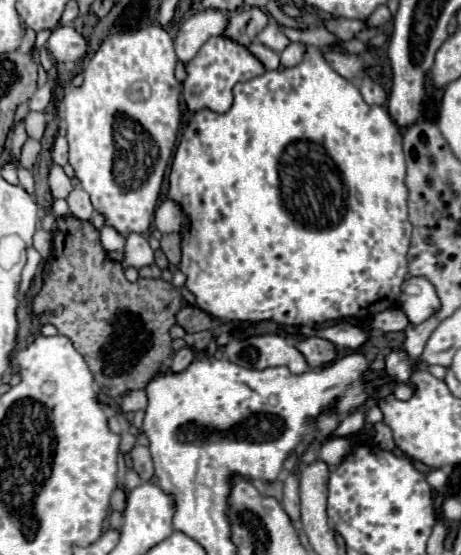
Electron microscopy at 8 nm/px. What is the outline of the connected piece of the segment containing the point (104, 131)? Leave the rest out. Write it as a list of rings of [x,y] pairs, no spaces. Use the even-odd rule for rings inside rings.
[[[148,25],[148,27],[144,27],[140,31],[134,31],[134,33],[116,33],[116,35],[106,37],[106,43],[102,43],[98,47],[98,51],[90,57],[88,65],[84,67],[84,83],[82,83],[82,87],[68,85],[64,89],[62,113],[66,117],[66,129],[68,129],[66,139],[68,139],[68,145],[70,145],[70,165],[74,167],[74,173],[76,173],[76,177],[80,181],[80,187],[90,195],[94,211],[98,211],[104,217],[106,225],[114,227],[122,237],[128,237],[128,233],[132,233],[132,231],[140,233],[140,235],[148,233],[152,217],[154,217],[154,209],[156,209],[158,195],[160,195],[160,185],[162,185],[164,171],[166,171],[168,159],[172,155],[172,149],[176,145],[178,127],[180,127],[180,119],[182,119],[182,115],[180,115],[180,91],[182,91],[182,85],[174,77],[174,67],[176,67],[176,53],[174,53],[172,37],[162,27]]]

